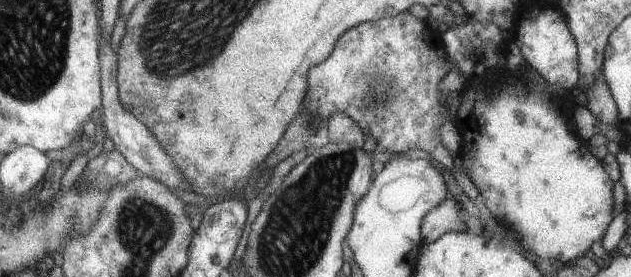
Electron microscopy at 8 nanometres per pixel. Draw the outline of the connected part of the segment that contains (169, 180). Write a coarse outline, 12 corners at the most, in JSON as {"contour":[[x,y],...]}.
{"contour":[[101,45],[98,122],[148,179],[189,191],[186,179],[117,94],[117,54]]}

